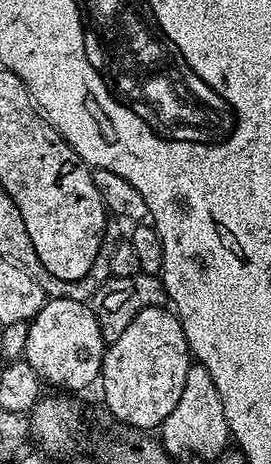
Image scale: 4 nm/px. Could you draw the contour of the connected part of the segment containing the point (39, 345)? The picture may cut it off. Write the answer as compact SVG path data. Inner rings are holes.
M52 296L44 303L44 307L28 323L28 335L26 336L26 352L23 361L38 372L41 383L52 386L61 386L61 391L76 392L72 390L84 390L88 385L95 383L100 376L100 369L104 363L106 343L102 332L98 328L96 314L92 311L87 301L79 302L76 298L60 298L64 296Z

